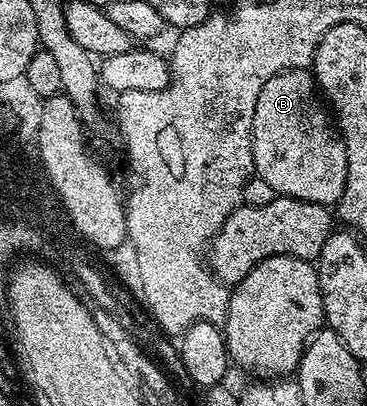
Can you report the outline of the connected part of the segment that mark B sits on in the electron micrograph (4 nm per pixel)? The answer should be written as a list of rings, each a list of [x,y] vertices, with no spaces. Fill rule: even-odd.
[[[291,69],[265,82],[258,94],[251,127],[254,173],[273,187],[276,195],[332,207],[347,185],[347,148],[320,101],[318,85],[308,69]]]

